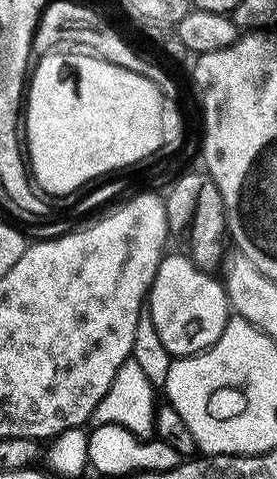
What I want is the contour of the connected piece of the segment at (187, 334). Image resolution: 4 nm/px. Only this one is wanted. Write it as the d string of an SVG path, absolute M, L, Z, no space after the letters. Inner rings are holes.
M189 256L169 257L158 266L158 277L148 298L148 317L154 320L158 341L171 353L171 358L190 359L218 344L228 325L225 317L232 313L230 300L223 282L213 281L213 276L203 272ZM194 325L203 328L202 333L193 333Z

